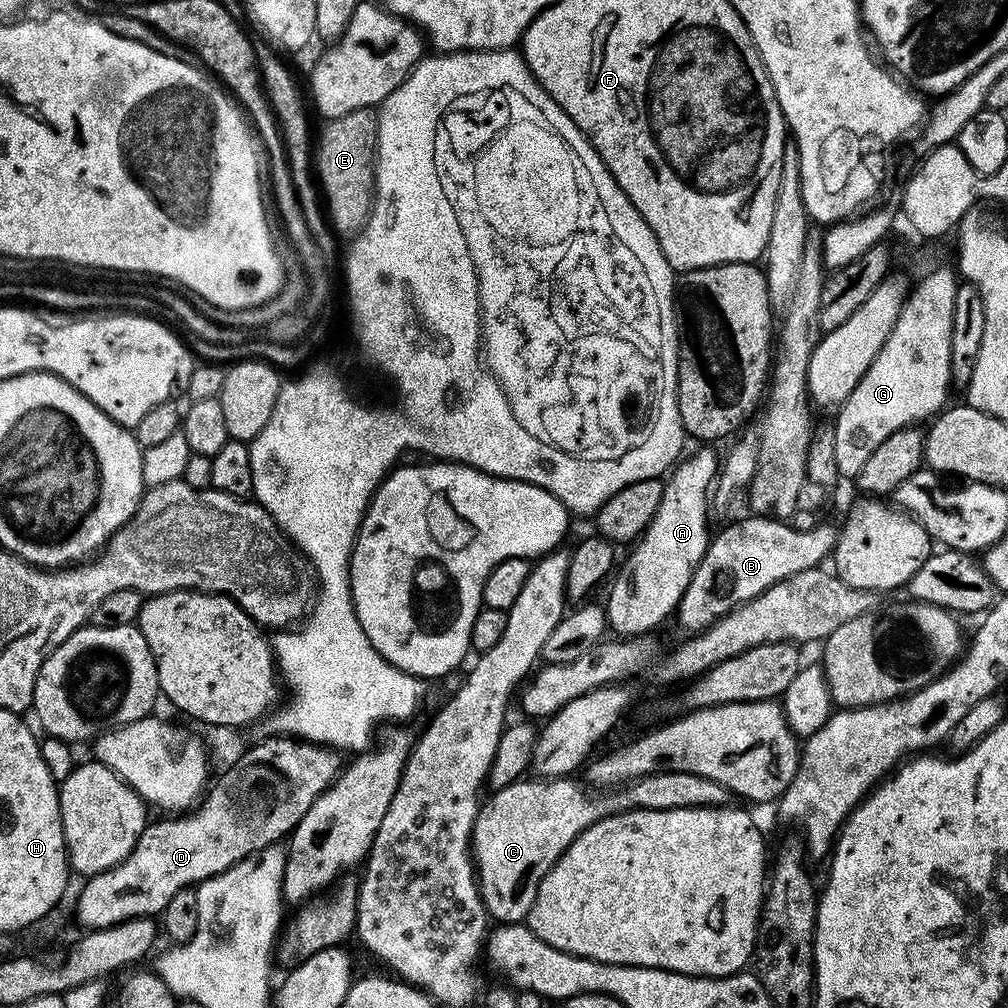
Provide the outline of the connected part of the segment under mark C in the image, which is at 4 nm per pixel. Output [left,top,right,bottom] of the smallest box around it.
[472,772,730,924]

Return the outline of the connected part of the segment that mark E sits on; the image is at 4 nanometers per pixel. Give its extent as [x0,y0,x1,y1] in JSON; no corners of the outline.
[314,108,380,238]

